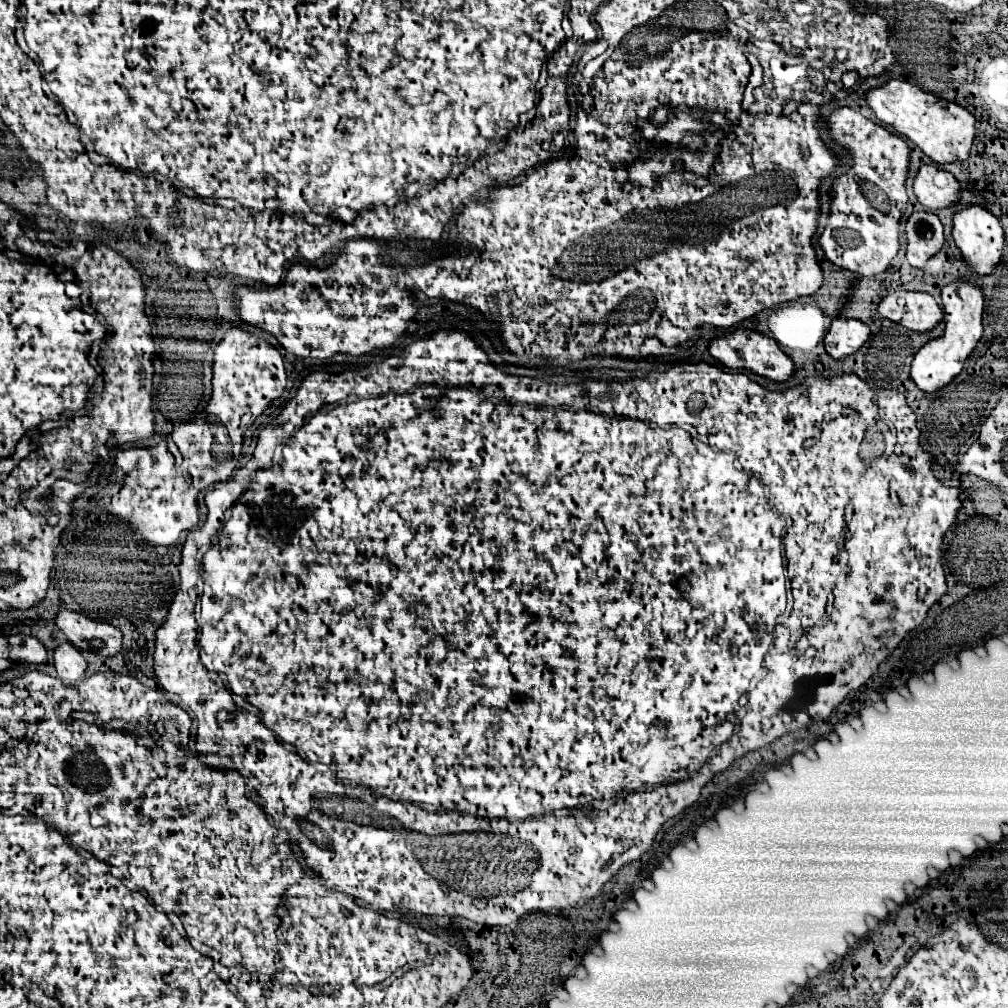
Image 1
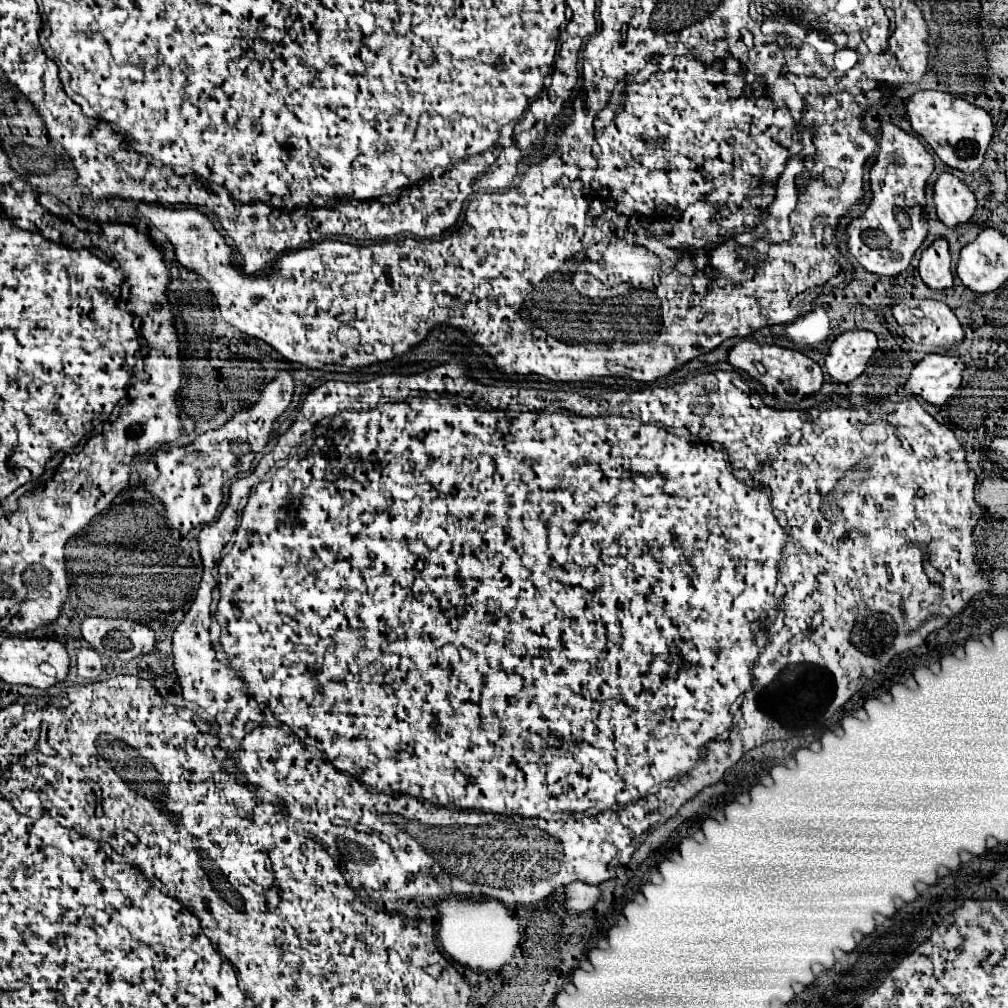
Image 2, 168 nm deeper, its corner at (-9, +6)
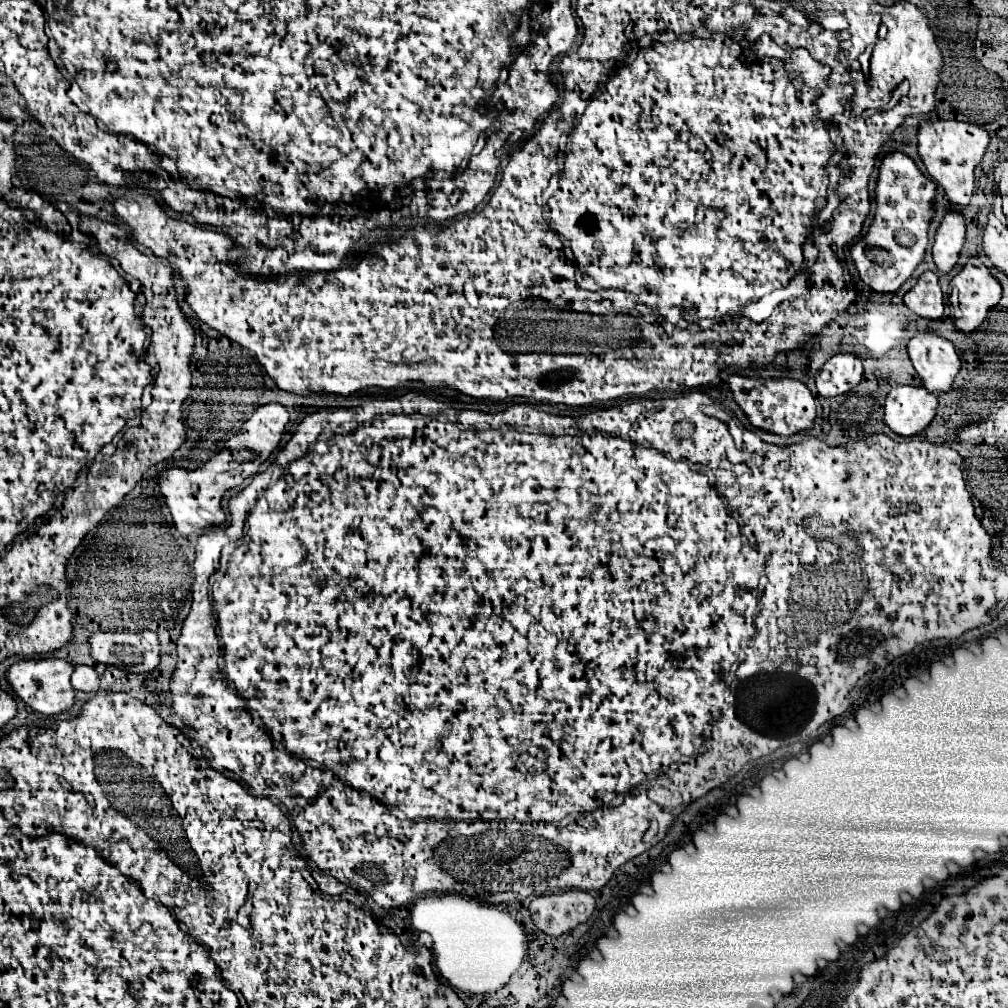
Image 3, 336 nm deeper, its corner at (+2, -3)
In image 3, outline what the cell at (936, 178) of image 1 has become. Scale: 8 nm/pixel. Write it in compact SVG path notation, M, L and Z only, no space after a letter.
M947 209L941 225L935 233L933 261L941 273L951 271L959 259L959 251L965 241L965 217L957 209Z

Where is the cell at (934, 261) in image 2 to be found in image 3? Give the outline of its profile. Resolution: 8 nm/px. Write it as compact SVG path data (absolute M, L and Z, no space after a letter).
M925 271L917 279L915 287L905 293L903 301L913 313L921 317L929 317L929 319L943 317L943 293L941 293L937 275L933 271Z

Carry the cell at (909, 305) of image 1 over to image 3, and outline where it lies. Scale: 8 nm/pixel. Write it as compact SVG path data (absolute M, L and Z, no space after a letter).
M915 331L907 343L915 371L929 391L949 391L955 375L961 369L961 359L953 343L937 331Z

